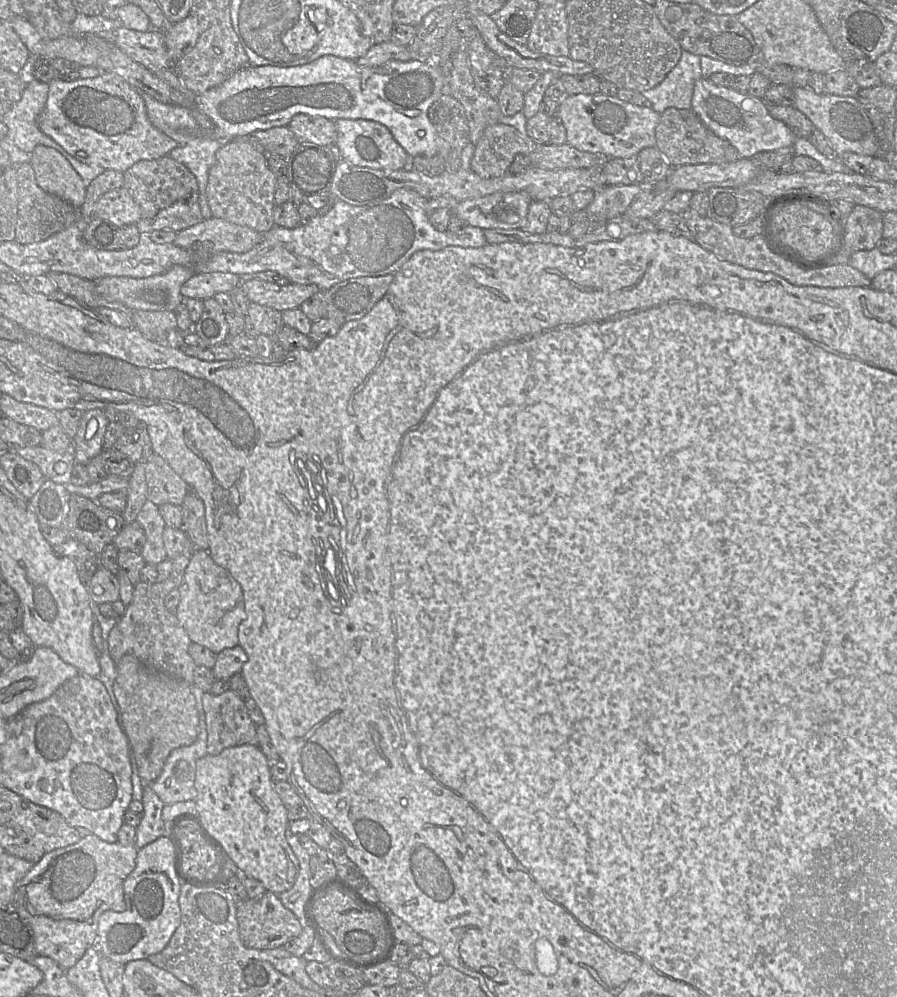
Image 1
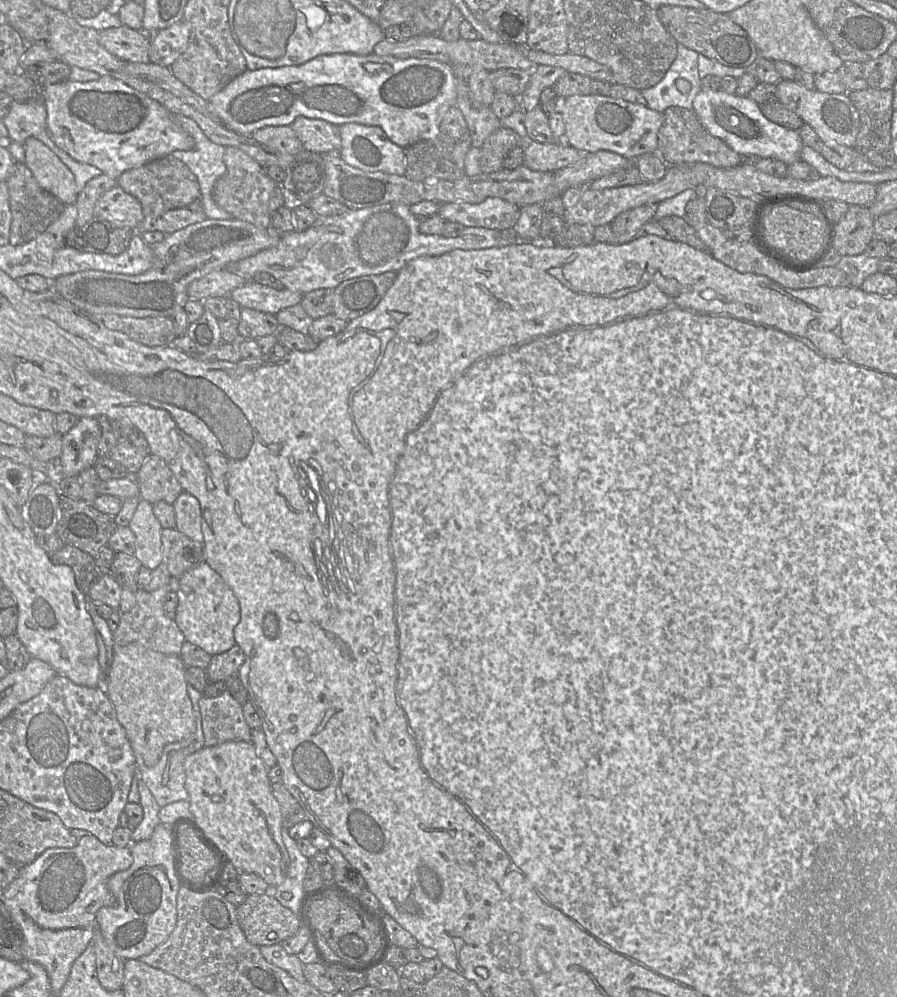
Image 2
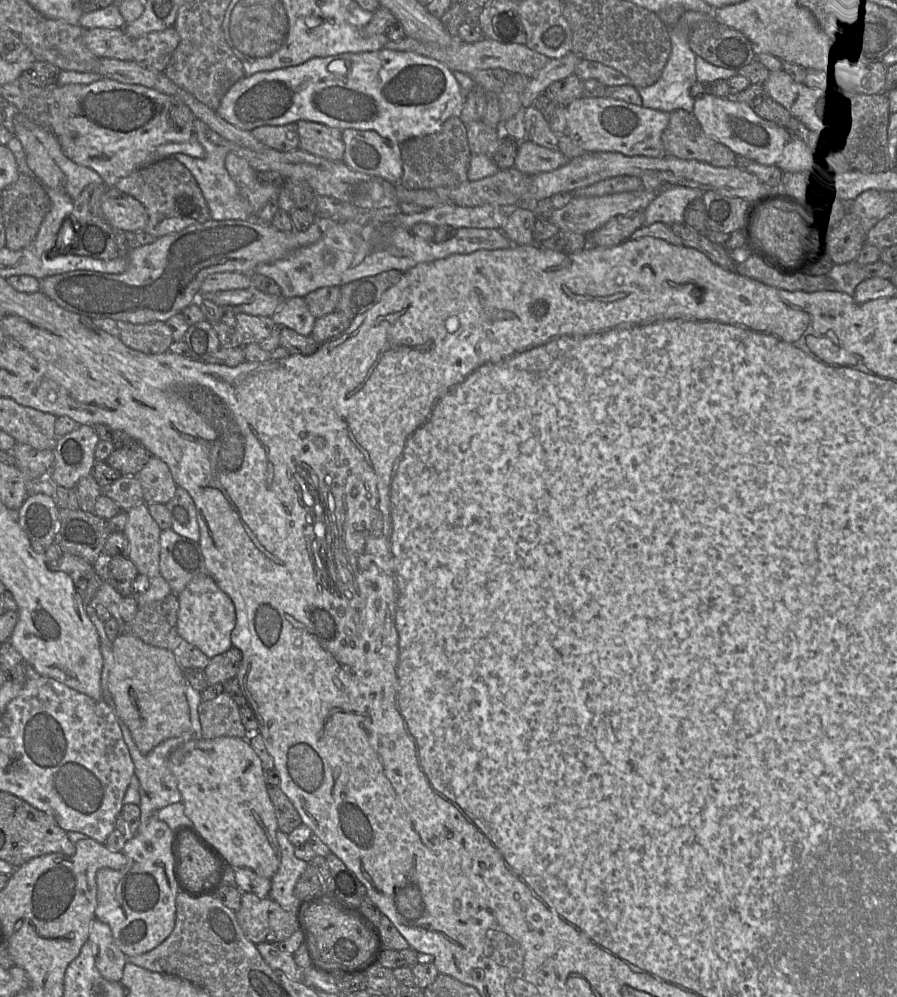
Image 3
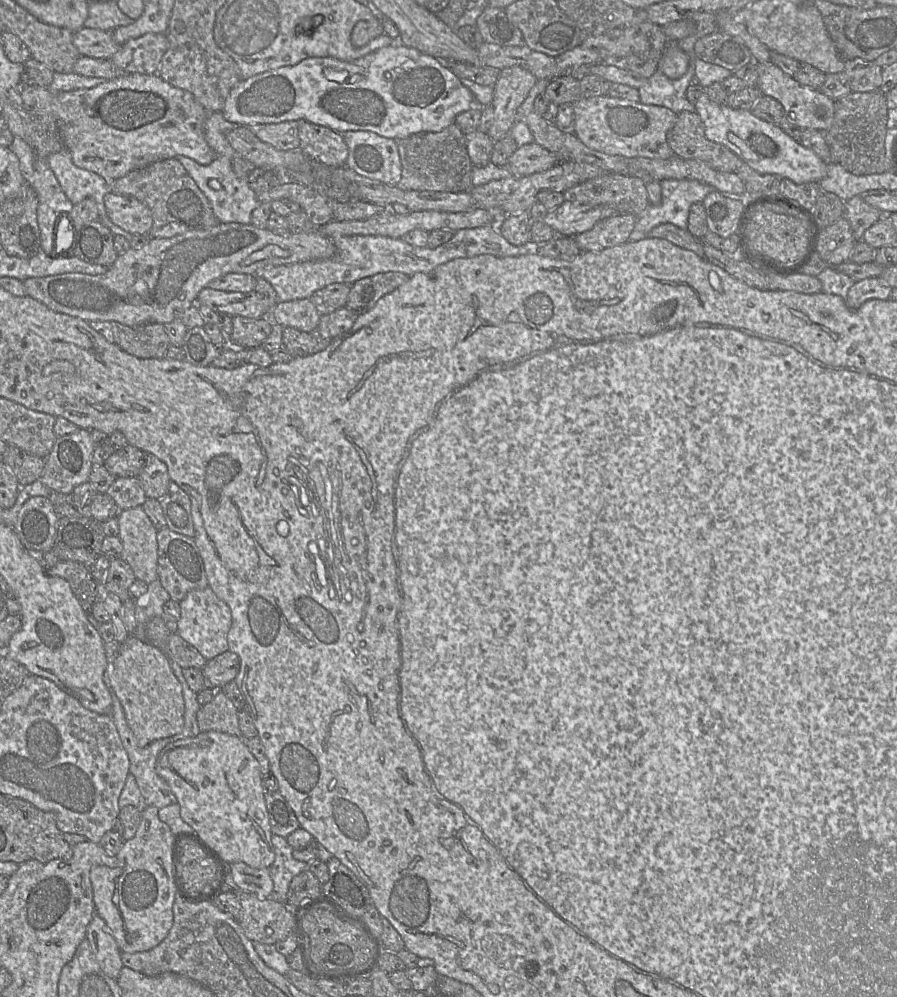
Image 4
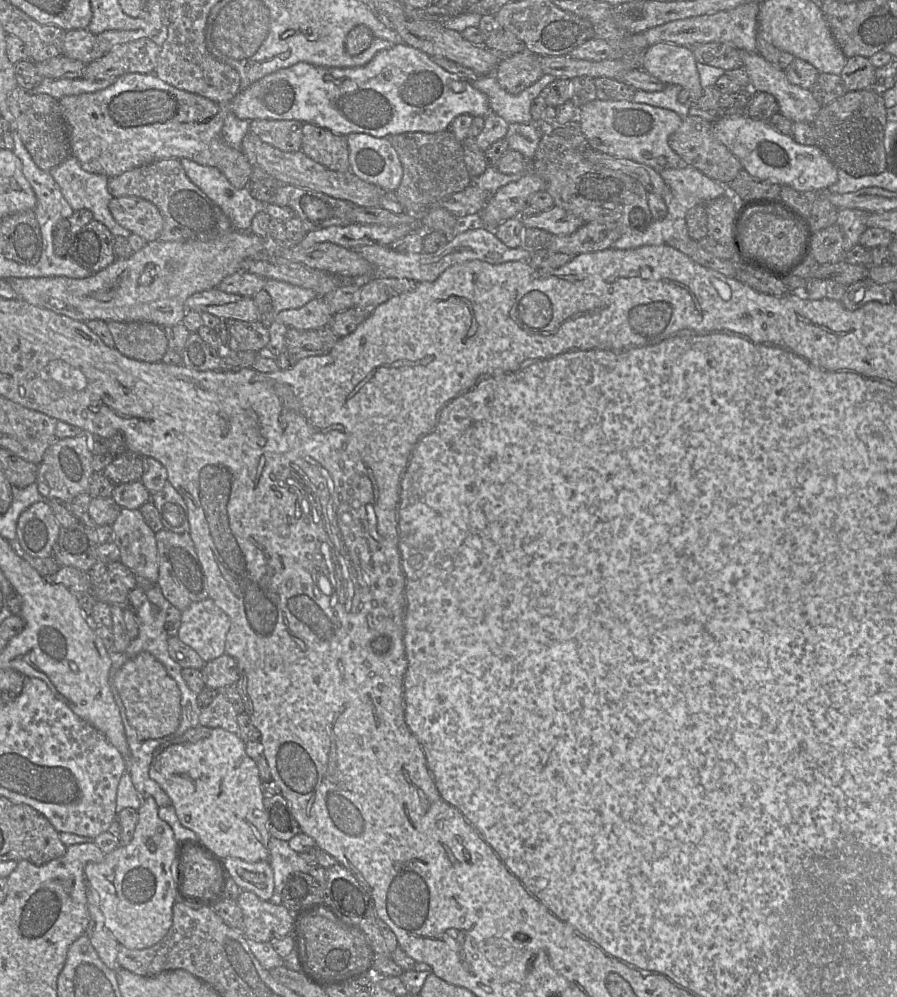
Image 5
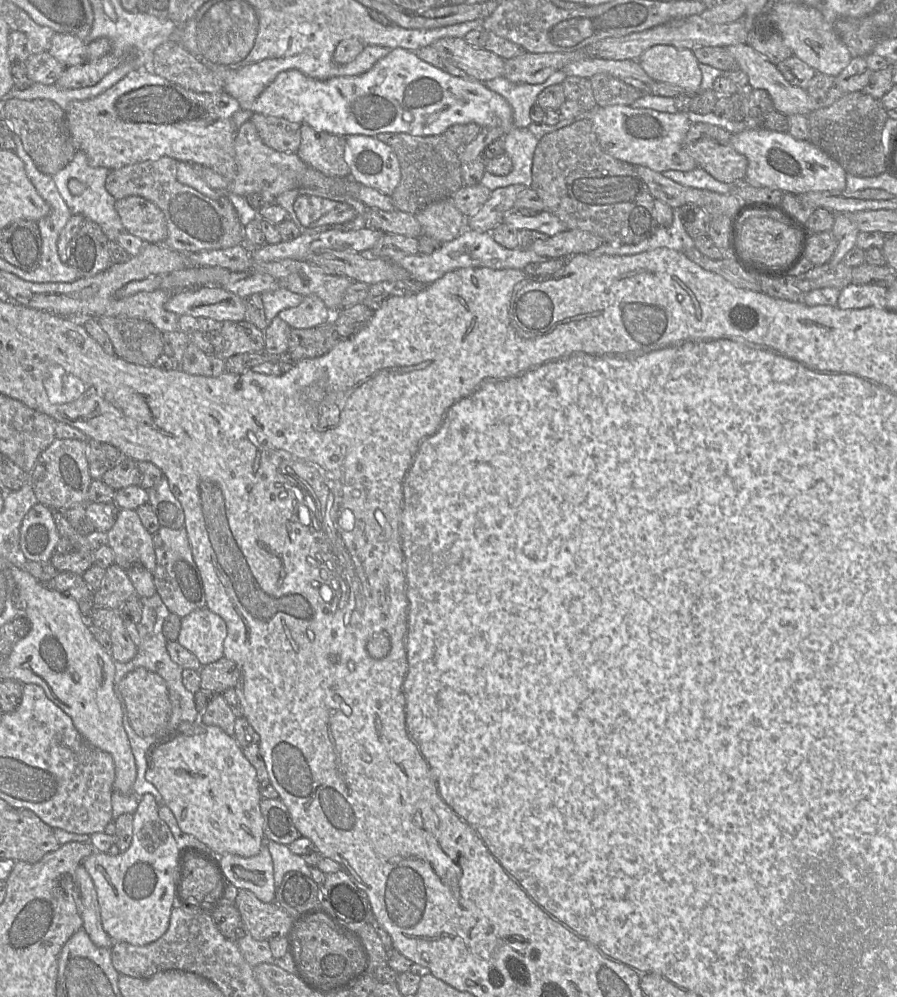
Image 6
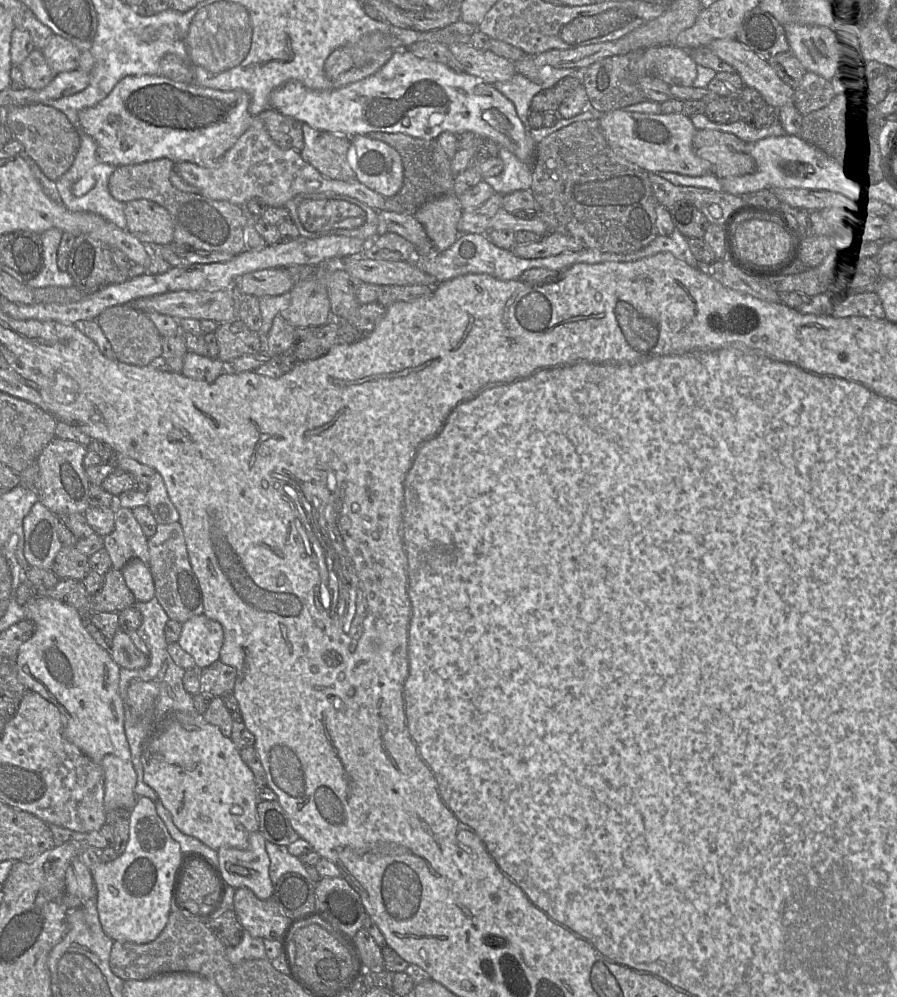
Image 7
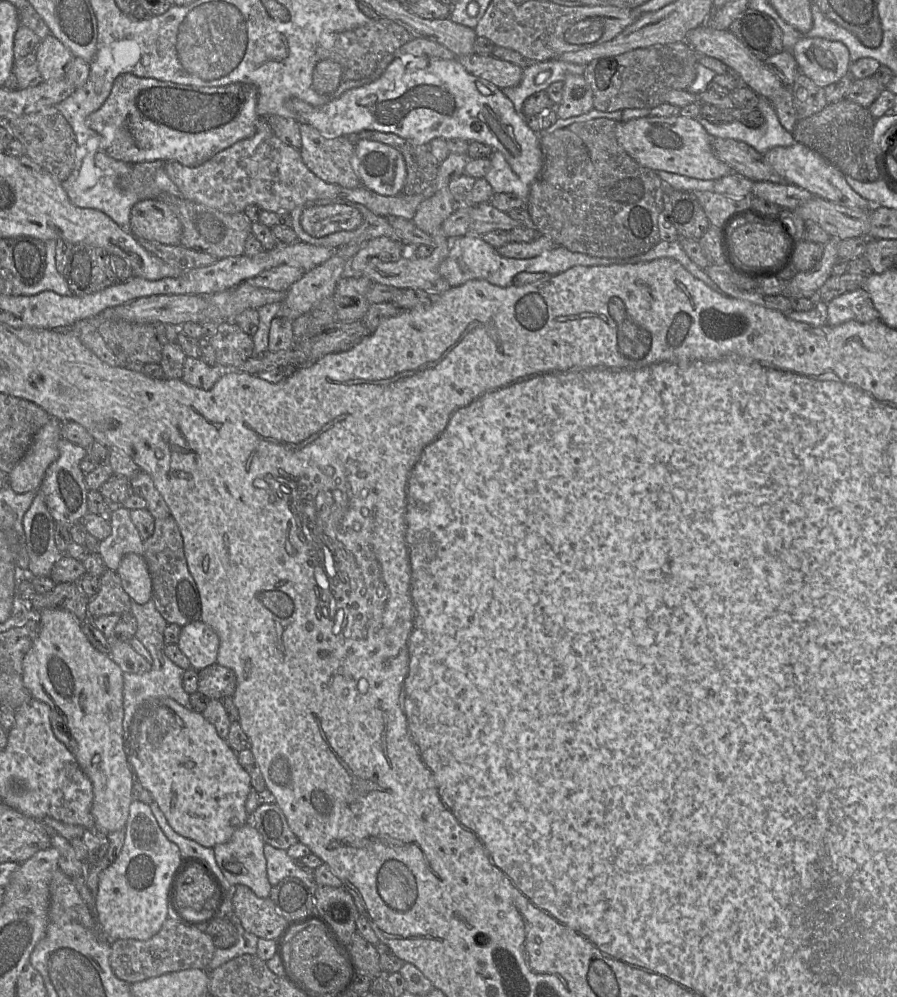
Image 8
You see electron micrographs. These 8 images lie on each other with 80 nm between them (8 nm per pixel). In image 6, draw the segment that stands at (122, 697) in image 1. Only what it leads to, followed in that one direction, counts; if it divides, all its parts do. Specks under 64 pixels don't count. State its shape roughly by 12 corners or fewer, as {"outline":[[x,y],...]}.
{"outline":[[138,667],[118,688],[138,736],[170,732],[161,676]]}

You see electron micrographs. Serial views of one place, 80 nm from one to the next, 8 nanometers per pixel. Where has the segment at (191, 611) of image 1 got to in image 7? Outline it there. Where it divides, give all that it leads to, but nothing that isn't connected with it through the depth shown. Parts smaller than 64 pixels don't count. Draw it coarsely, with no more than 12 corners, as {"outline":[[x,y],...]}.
{"outline":[[201,614],[177,643],[202,669],[220,660],[222,625]]}

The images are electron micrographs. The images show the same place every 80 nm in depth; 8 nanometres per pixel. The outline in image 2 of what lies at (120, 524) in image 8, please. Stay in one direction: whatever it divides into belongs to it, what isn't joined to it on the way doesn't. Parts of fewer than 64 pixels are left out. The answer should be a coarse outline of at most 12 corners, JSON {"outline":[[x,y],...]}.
{"outline":[[141,499],[128,526],[134,556],[154,570],[162,563],[162,526]]}

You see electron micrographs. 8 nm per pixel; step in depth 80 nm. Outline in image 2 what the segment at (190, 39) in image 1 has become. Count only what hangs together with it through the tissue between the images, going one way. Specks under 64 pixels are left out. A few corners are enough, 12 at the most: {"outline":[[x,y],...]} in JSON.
{"outline":[[179,21],[149,35],[150,62],[170,68],[187,48]]}

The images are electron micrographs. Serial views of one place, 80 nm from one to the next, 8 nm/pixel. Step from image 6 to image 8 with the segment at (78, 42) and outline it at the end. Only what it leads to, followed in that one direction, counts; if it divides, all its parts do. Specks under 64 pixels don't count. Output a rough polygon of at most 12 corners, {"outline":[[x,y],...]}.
{"outline":[[51,33],[35,54],[44,82],[64,78],[74,58]]}

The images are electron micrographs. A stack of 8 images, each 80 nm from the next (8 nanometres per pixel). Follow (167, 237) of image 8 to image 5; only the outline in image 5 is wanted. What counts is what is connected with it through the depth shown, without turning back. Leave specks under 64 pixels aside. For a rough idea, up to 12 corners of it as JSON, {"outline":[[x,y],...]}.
{"outline":[[113,197],[115,221],[146,243],[159,240],[163,217],[150,201]]}

